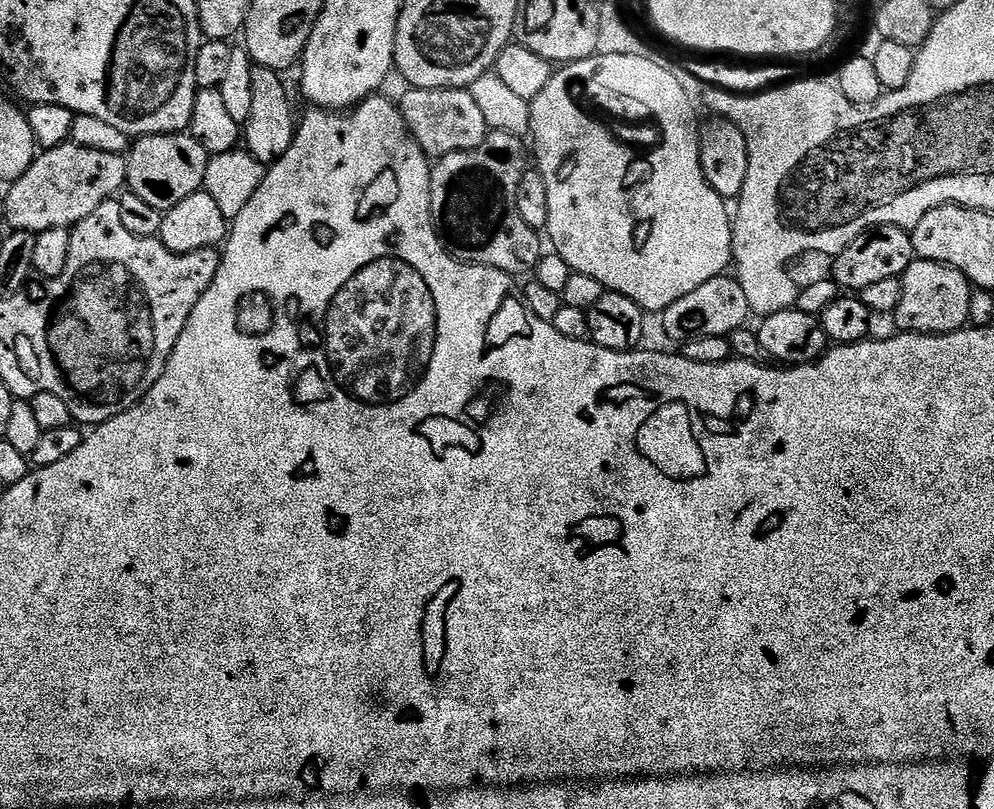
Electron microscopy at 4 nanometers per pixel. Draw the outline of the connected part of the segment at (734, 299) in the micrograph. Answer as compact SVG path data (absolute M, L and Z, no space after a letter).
M731 275L716 276L706 286L698 286L686 298L678 298L674 306L670 306L662 313L664 332L672 340L687 342L694 338L707 336L726 336L734 330L745 327L749 323L750 313L746 302L746 293L743 292L739 280Z

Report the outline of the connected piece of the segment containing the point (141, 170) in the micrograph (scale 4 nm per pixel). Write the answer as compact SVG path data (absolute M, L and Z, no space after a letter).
M190 134L139 137L126 156L127 191L138 194L142 202L150 202L155 208L173 208L182 198L190 198L190 194L203 189L209 159L209 152Z

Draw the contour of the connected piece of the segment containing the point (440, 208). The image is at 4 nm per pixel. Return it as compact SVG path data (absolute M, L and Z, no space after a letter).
M492 130L477 148L446 154L432 164L432 222L448 251L457 260L497 268L512 278L523 272L531 273L542 255L541 233L526 226L526 222L522 222L522 214L518 214L516 191L526 170L524 148L526 152L525 141L519 135Z

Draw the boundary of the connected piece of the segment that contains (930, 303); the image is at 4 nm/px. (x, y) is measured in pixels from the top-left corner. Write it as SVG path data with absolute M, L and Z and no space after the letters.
M917 258L900 277L900 281L902 302L898 302L894 320L901 333L917 332L927 336L941 336L947 332L958 332L969 323L970 298L974 288L957 268Z

